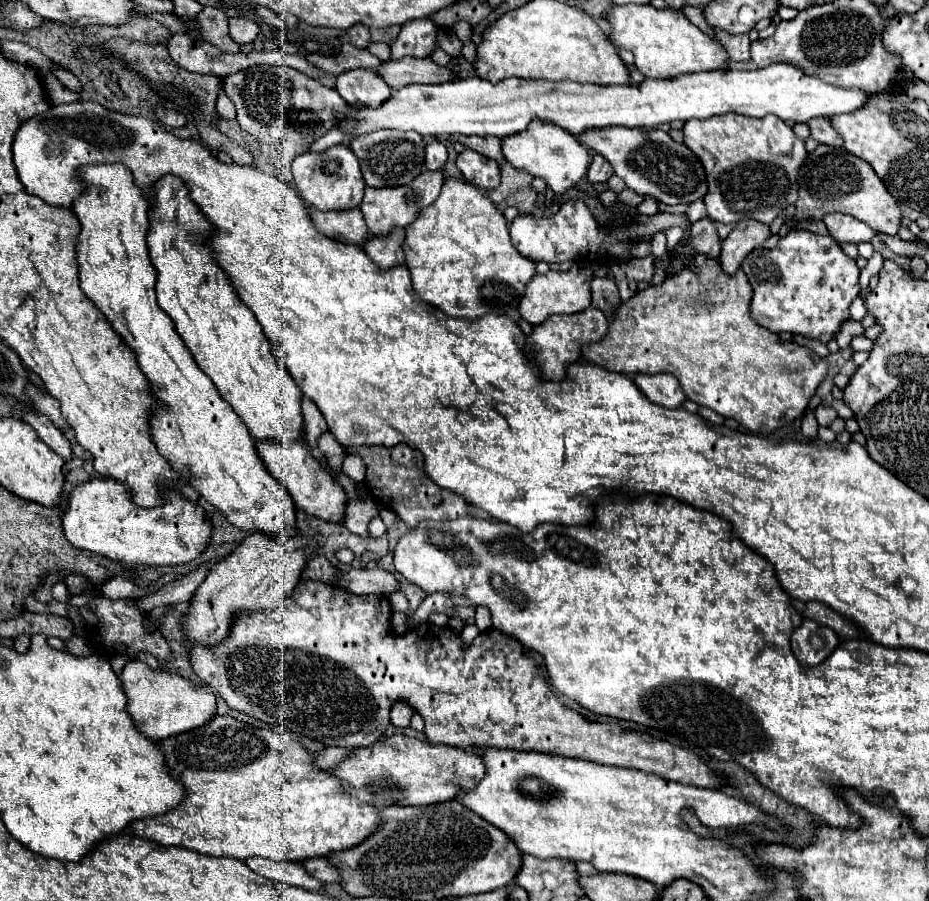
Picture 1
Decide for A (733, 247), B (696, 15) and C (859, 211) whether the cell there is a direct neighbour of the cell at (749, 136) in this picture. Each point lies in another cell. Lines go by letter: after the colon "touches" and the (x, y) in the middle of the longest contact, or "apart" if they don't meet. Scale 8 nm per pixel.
A: touches (752, 219)
B: apart
C: touches (797, 178)

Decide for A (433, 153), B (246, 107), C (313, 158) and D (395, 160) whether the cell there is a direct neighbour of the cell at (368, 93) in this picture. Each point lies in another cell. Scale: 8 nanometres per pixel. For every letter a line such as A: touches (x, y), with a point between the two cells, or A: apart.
A: apart
B: touches (342, 97)
C: apart
D: apart

